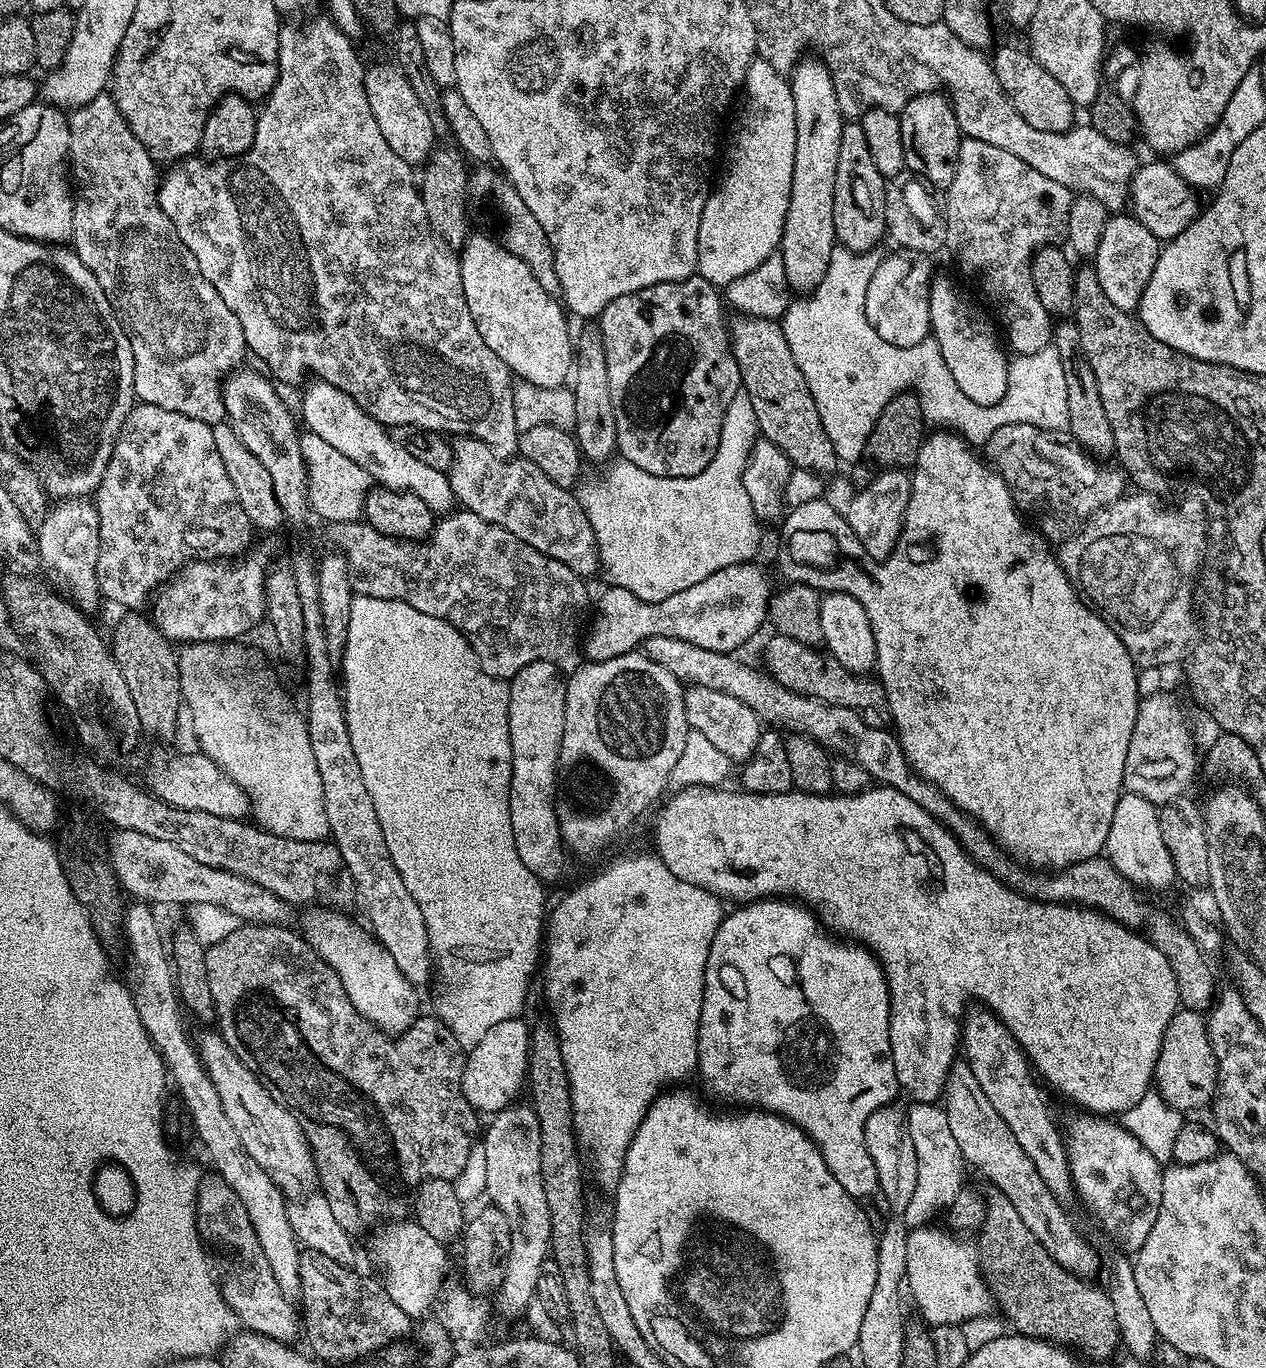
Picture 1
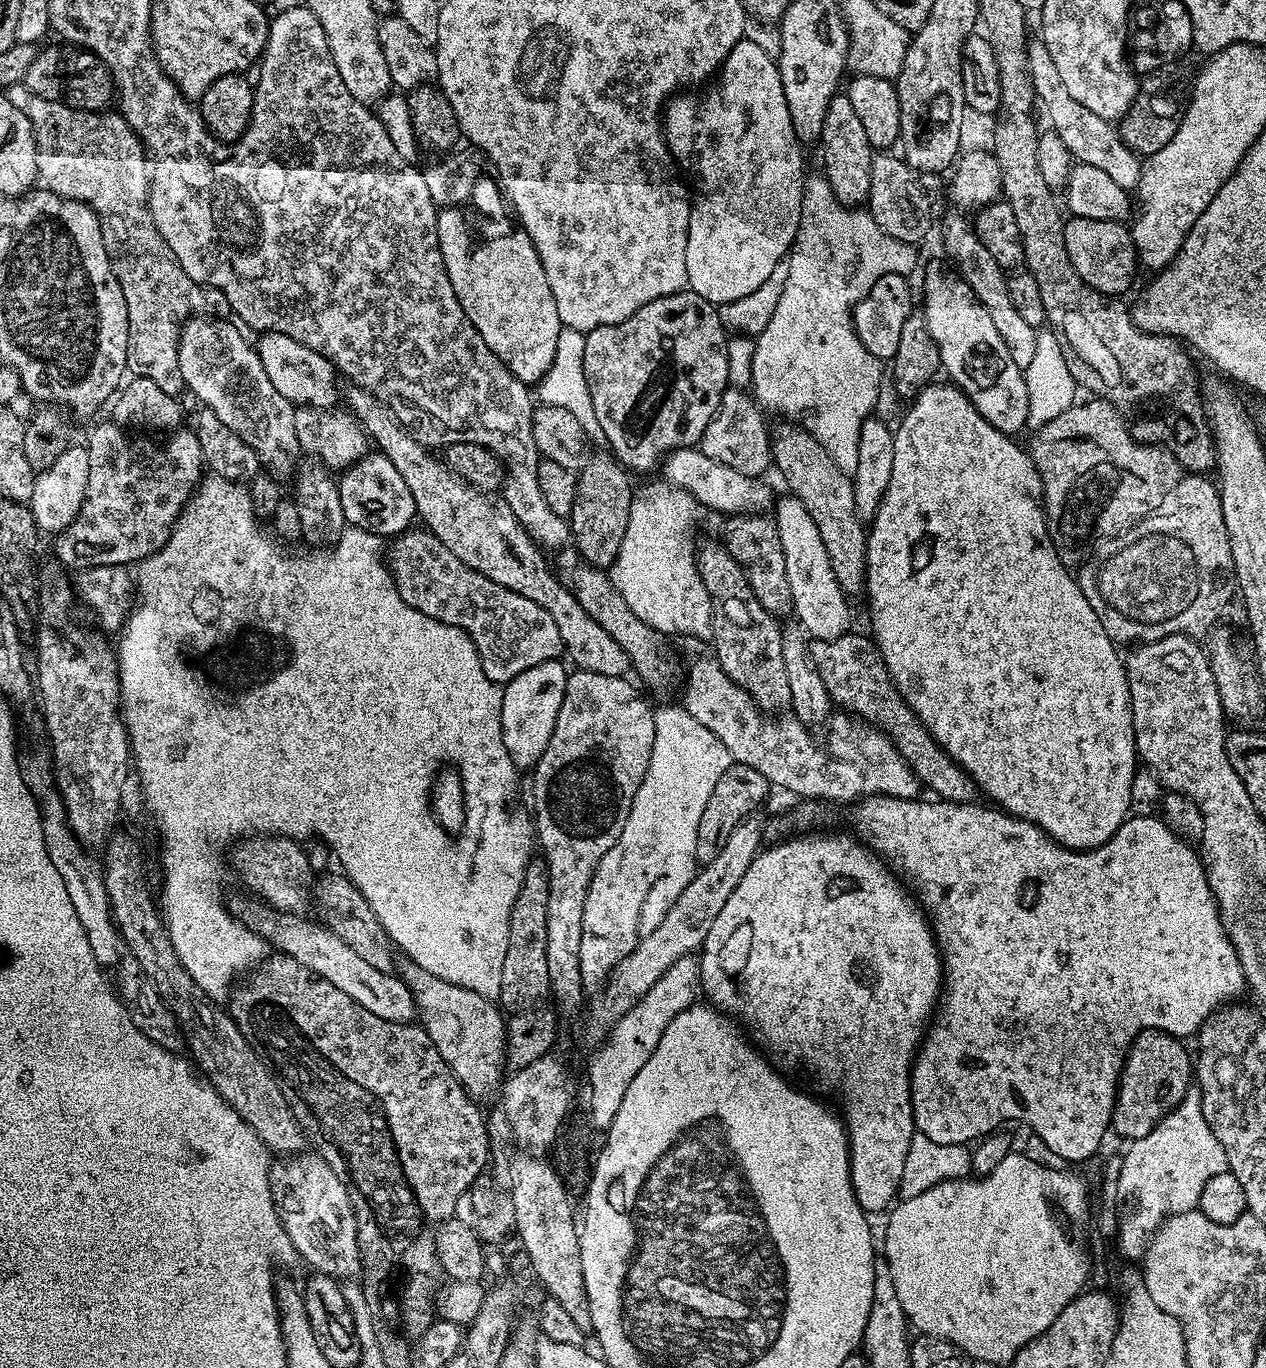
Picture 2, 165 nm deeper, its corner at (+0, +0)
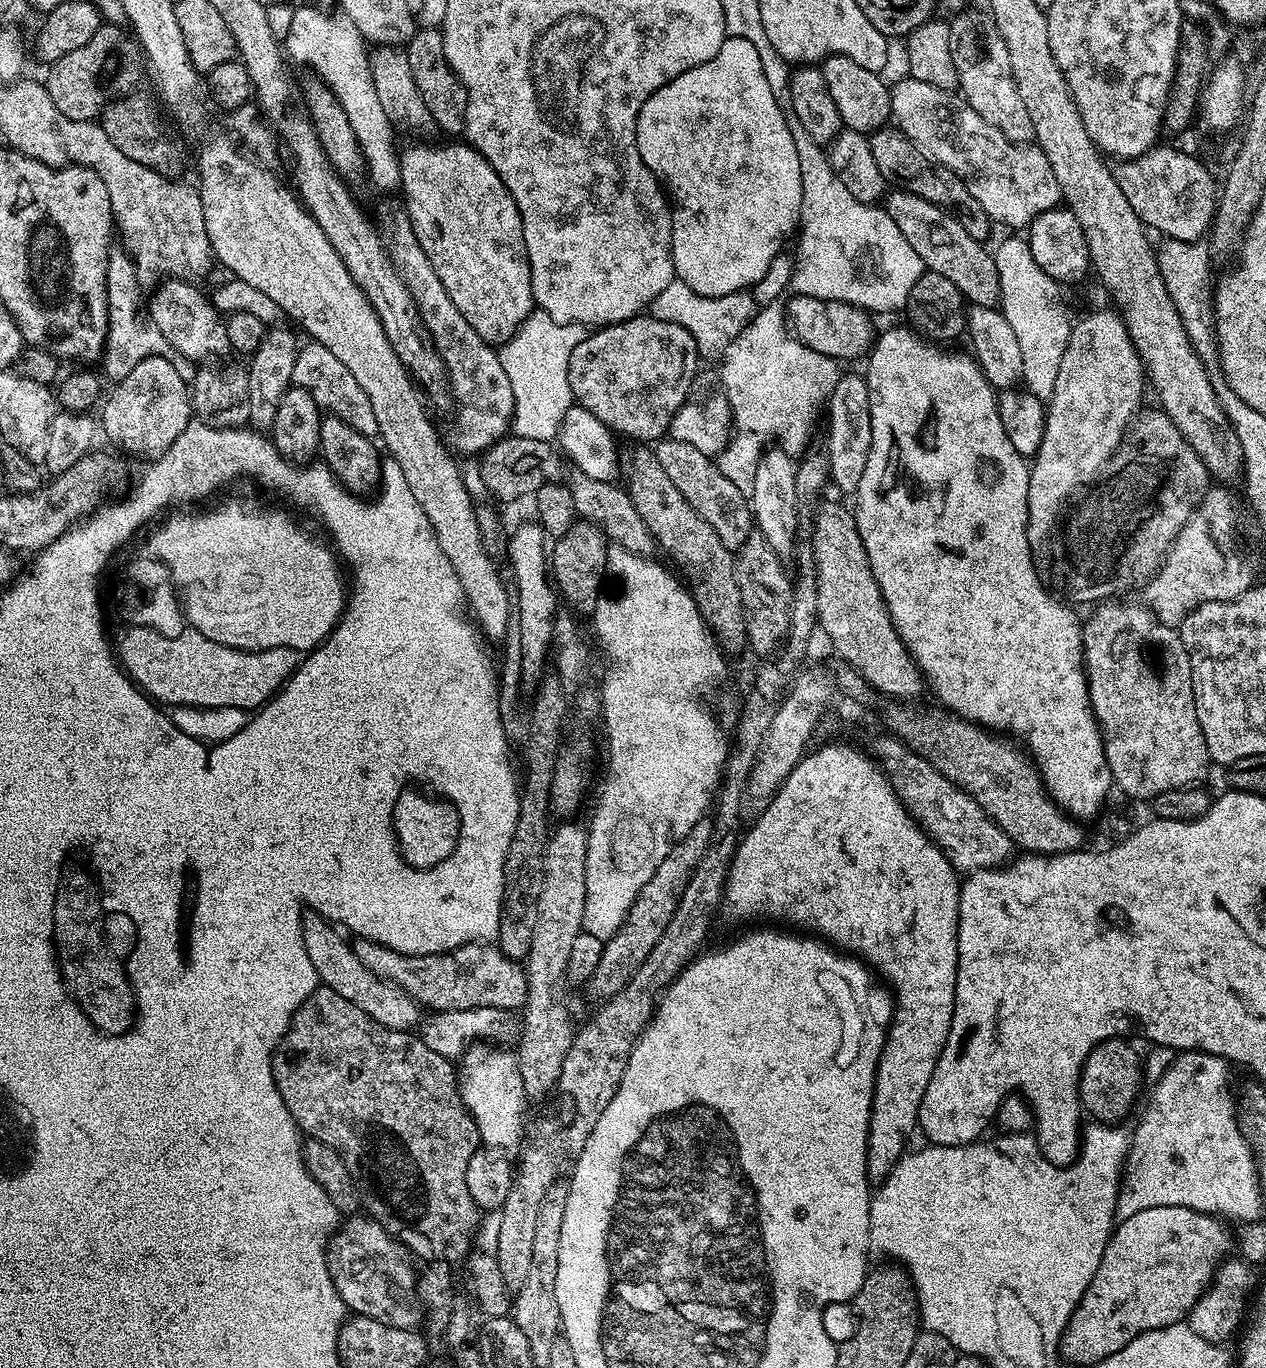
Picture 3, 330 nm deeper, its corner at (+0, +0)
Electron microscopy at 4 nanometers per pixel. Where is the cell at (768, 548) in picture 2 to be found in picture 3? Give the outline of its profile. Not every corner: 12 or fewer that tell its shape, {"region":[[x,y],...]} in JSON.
{"region":[[694,446],[654,451],[682,498],[736,550],[754,532],[749,497]]}

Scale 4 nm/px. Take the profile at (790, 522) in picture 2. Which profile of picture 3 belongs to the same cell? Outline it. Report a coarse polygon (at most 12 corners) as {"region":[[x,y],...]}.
{"region":[[771,447],[750,503],[759,535],[793,550],[800,524],[795,459]]}

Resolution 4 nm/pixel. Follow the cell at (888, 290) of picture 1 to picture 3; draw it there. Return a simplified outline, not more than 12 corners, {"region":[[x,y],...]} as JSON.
{"region":[[793,295],[796,339],[837,362],[874,343],[867,311],[846,300]]}

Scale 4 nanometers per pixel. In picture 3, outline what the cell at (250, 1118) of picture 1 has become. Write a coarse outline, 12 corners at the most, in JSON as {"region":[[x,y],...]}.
{"region":[[349,1215],[328,1269],[349,1313],[421,1327],[426,1309],[404,1246]]}

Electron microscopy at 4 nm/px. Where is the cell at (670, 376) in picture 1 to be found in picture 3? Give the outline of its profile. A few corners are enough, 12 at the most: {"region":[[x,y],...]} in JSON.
{"region":[[641,314],[570,354],[573,401],[656,442],[690,399],[690,330]]}

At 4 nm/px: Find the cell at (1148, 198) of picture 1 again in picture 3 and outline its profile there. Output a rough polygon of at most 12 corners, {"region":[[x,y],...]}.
{"region":[[903,78],[892,120],[1024,230],[1062,197],[1046,154],[955,91]]}

